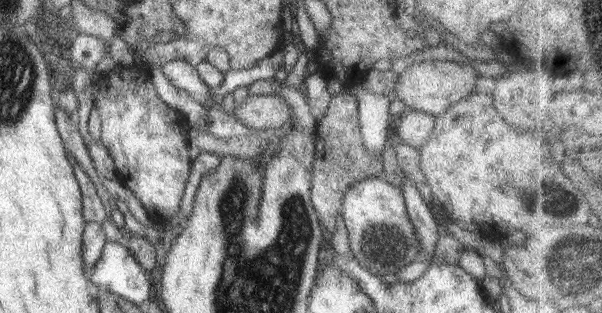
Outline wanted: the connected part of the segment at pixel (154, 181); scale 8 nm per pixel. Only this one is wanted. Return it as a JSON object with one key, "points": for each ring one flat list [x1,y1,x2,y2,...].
{"points":[[133,62,128,68,116,64,108,74,106,85,95,98,95,107,98,108,102,124,99,140,112,156,118,180,133,191,147,213,156,213,166,219,174,218,179,212,184,187,190,175,189,140,186,138,186,125,189,123,179,123,183,115,159,98,145,62,140,65]]}

